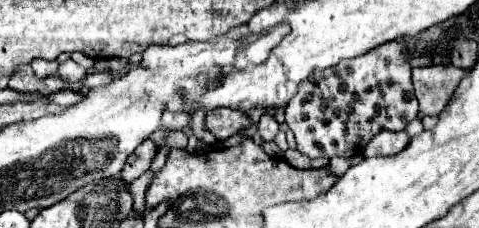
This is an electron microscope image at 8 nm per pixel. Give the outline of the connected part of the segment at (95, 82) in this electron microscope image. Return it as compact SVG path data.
M108 72L95 73L87 76L87 78L83 81L83 88L80 90L80 94L84 94L84 87L99 87L105 85L111 81L111 75Z

